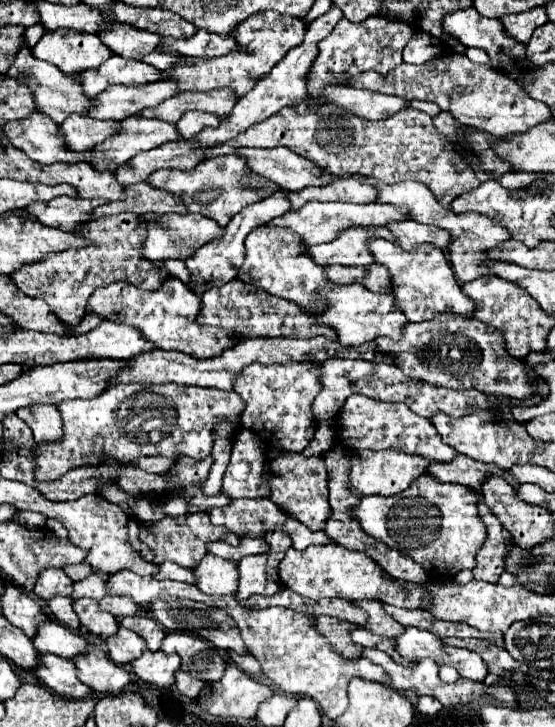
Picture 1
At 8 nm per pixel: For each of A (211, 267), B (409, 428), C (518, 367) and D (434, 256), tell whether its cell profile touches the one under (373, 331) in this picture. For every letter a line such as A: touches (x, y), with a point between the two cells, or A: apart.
A: touches (245, 247)
B: apart
C: touches (392, 338)
D: touches (399, 308)

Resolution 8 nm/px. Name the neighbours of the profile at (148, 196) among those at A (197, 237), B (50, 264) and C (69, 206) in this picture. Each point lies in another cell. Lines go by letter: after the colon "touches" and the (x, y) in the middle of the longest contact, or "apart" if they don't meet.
A: touches (164, 213)
B: touches (116, 214)
C: touches (96, 207)

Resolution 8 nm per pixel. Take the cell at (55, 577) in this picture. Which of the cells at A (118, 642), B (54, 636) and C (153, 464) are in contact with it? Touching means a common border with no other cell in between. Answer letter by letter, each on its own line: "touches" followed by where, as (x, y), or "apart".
A: apart
B: apart
C: apart

